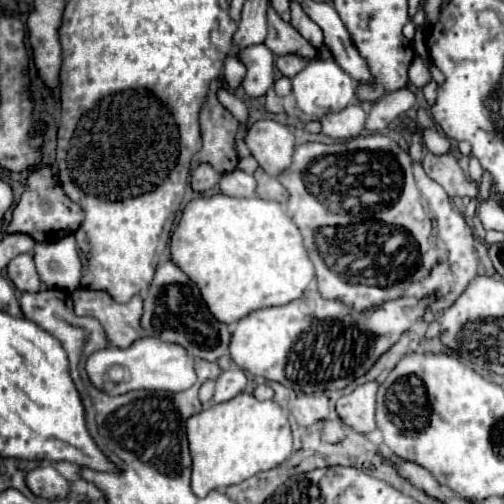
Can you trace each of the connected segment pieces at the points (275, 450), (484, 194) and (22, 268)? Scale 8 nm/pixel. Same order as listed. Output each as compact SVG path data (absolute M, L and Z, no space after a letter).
M239 393L231 401L211 405L187 421L187 439L193 459L191 489L197 497L205 497L213 489L237 485L261 471L281 465L293 449L287 413L275 403L257 401L249 393Z
M483 171L483 177L481 177L481 181L479 183L475 183L477 185L477 191L479 191L479 201L485 201L485 199L489 199L491 197L491 189L493 189L493 177L491 177L491 173L489 171Z
M23 253L23 255L17 255L15 259L11 259L7 265L7 275L19 291L37 293L41 287L33 257L29 253Z

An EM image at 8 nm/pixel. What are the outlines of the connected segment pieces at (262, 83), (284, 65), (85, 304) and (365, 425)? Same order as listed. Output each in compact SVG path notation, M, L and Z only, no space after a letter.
M251 45L241 51L241 61L247 65L243 89L249 97L263 97L273 85L273 53L267 45Z
M281 55L281 57L277 57L277 61L275 61L275 65L277 65L277 69L285 75L285 77L295 77L307 63L309 63L311 59L305 59L305 57L301 57L301 55Z
M77 289L73 293L73 305L77 315L95 317L111 347L129 347L135 339L141 337L141 313L143 301L141 297L133 297L129 303L121 305L115 303L105 291L91 291L91 289Z
M367 381L359 385L353 393L343 395L337 401L337 413L343 423L357 433L375 431L375 393L377 381Z

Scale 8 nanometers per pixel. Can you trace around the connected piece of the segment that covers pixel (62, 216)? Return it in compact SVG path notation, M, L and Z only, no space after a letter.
M49 167L35 169L27 179L27 191L21 195L21 201L13 209L13 221L9 223L9 233L27 233L35 241L59 241L65 235L77 231L83 221L83 209L73 203L53 179L53 171Z

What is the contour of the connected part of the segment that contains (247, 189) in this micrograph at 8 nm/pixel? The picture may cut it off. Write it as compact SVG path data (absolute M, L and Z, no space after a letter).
M235 169L231 173L225 173L221 177L221 193L229 197L253 197L255 195L255 179L249 173L243 173L241 169Z

